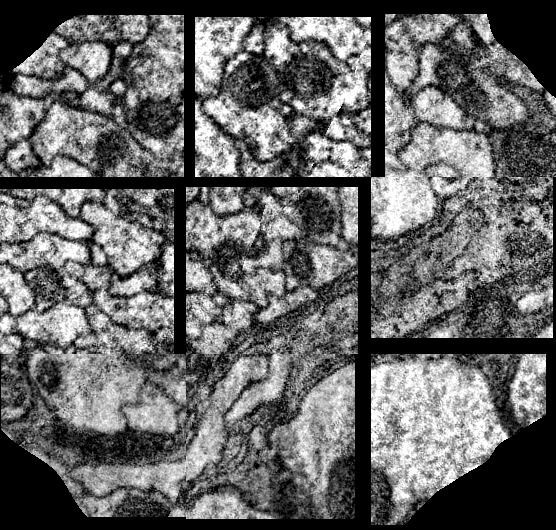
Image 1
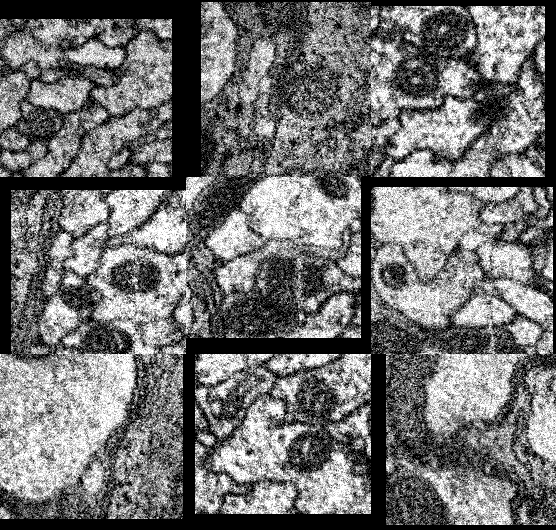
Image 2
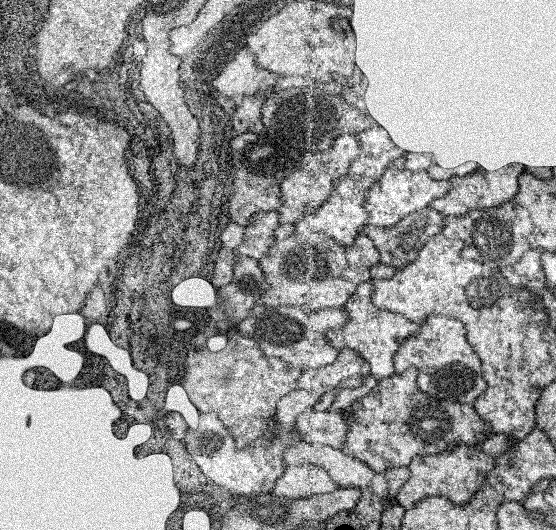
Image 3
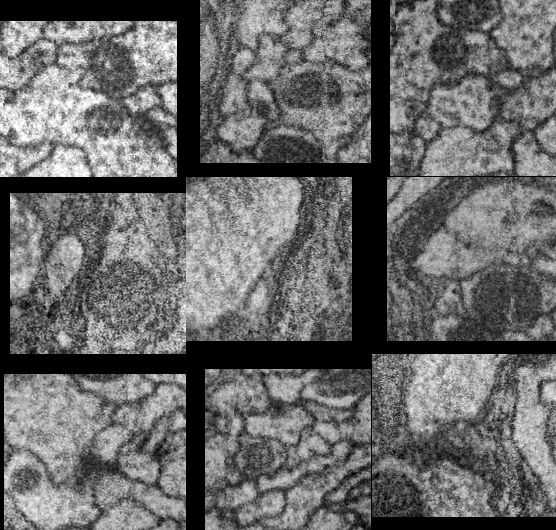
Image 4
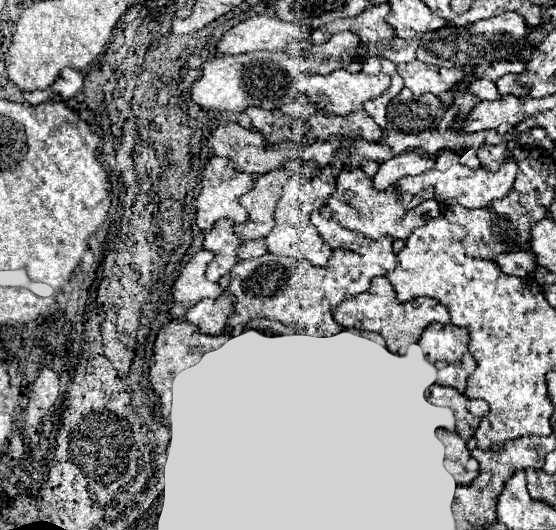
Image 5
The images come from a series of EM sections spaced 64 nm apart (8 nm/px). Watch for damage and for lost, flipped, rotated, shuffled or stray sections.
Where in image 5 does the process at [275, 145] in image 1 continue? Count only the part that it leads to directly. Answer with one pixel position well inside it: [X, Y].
[443, 356]

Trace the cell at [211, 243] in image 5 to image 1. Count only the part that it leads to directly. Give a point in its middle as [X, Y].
[256, 287]

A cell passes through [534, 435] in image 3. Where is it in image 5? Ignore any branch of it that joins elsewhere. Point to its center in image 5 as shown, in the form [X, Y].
[465, 510]

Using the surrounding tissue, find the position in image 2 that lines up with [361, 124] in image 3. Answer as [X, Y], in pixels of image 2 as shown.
[350, 284]

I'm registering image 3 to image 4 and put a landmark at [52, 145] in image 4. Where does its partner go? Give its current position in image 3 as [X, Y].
[431, 316]

